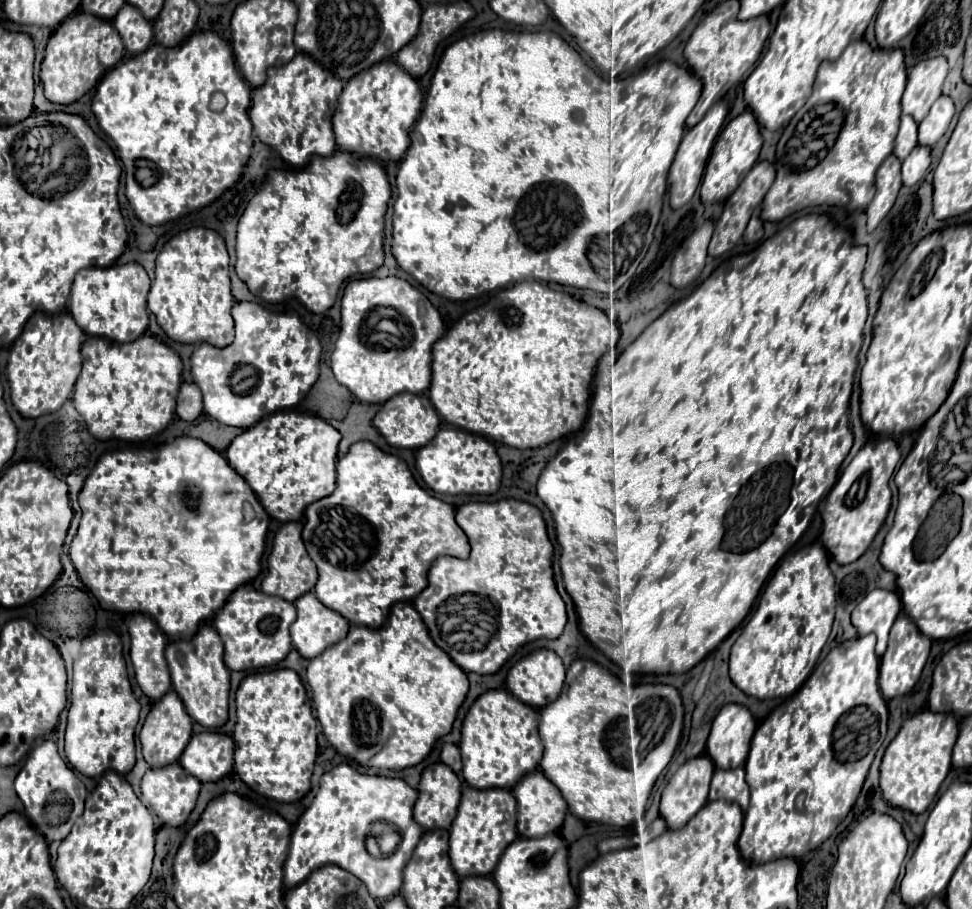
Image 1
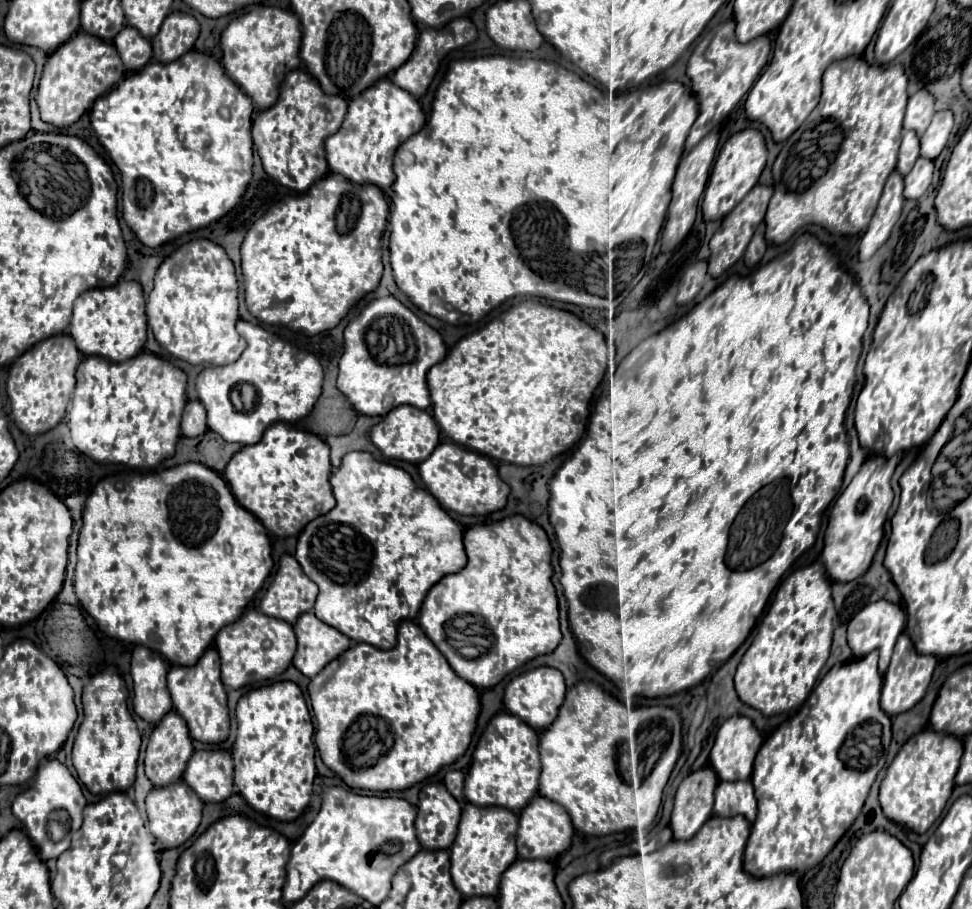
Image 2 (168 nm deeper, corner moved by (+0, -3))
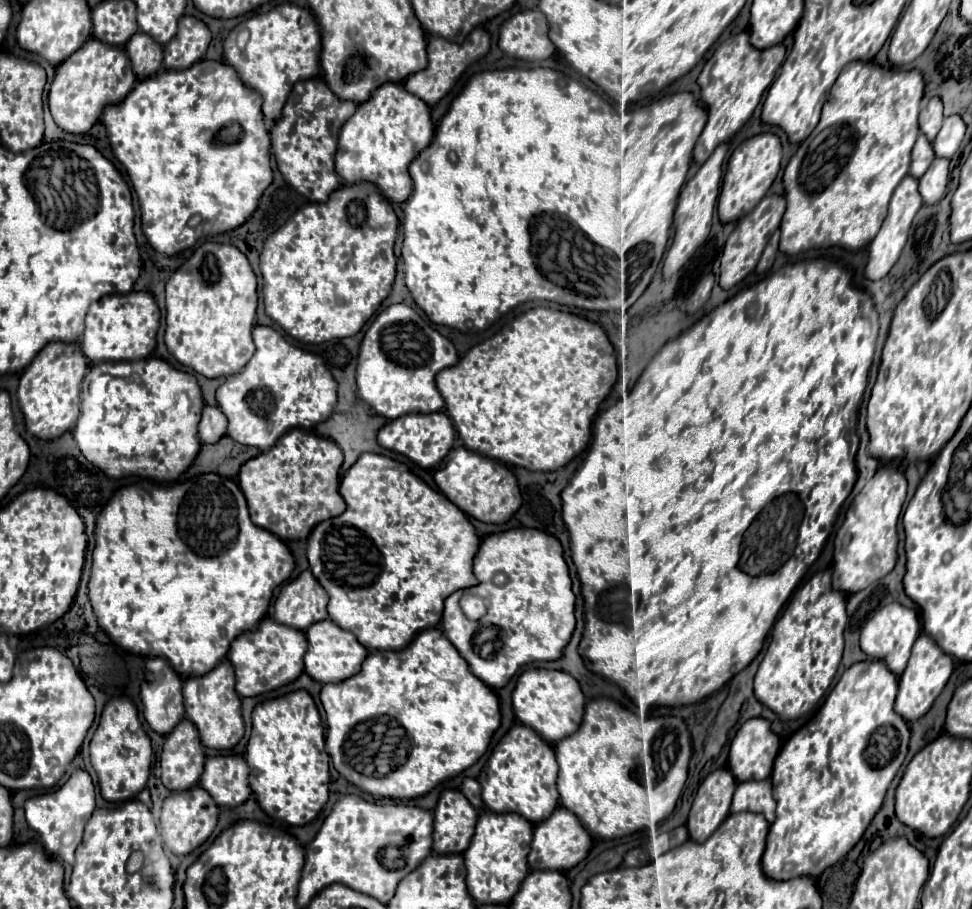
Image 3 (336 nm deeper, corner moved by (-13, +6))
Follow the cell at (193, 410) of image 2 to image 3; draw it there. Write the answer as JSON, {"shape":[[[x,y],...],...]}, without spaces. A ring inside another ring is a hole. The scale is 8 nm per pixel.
{"shape":[[[204,405],[202,409],[202,419],[198,425],[198,435],[202,443],[216,443],[224,433],[226,433],[228,419],[226,415],[212,405]]]}

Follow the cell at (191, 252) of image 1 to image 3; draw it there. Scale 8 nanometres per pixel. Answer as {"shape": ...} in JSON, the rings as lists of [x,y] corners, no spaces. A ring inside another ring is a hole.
{"shape":[[[204,241],[166,283],[166,345],[186,367],[206,377],[228,377],[244,367],[254,351],[252,327],[256,325],[256,275],[246,255],[228,243]],[[208,255],[216,257],[220,279],[208,283],[202,277],[202,263]]]}

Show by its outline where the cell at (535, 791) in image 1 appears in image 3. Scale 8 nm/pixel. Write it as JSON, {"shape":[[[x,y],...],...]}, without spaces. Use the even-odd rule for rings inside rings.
{"shape":[[[558,805],[550,817],[546,817],[544,821],[534,825],[534,833],[532,833],[532,849],[528,853],[528,863],[532,869],[556,869],[556,871],[566,871],[570,867],[574,867],[576,863],[580,863],[586,855],[588,849],[592,845],[592,837],[590,833],[584,829],[584,825],[576,819],[576,815],[572,815],[572,811],[568,811],[566,807]]]}

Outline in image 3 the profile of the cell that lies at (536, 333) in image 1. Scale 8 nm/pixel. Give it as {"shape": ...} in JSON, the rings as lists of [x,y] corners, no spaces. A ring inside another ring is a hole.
{"shape":[[[534,307],[534,309],[514,317],[508,325],[504,325],[490,339],[486,339],[486,341],[478,343],[476,347],[472,347],[456,365],[442,369],[436,375],[436,385],[438,385],[438,391],[442,393],[442,397],[446,401],[446,413],[454,421],[454,427],[456,427],[460,439],[464,441],[464,445],[468,449],[472,449],[480,455],[488,455],[490,459],[502,461],[506,465],[518,465],[518,467],[526,467],[530,471],[554,471],[554,469],[564,467],[574,455],[578,455],[580,451],[586,449],[586,445],[590,441],[590,435],[592,435],[594,415],[596,415],[600,403],[604,401],[604,397],[610,393],[616,379],[618,379],[616,351],[614,351],[608,335],[604,333],[604,329],[598,323],[592,323],[584,317],[574,315],[574,313],[566,313],[566,311],[558,311],[558,309],[550,309],[550,307]]]}

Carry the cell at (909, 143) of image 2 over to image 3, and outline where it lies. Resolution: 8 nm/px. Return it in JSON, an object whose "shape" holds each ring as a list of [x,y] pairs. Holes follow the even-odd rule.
{"shape":[[[924,133],[918,135],[916,139],[916,145],[912,149],[912,165],[910,165],[910,175],[912,177],[922,177],[924,171],[930,167],[934,159],[934,149],[932,149],[932,143],[926,139]]]}

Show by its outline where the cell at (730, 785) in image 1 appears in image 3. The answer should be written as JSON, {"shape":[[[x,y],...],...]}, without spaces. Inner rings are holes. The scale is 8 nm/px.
{"shape":[[[770,779],[764,781],[742,781],[736,785],[734,799],[732,799],[732,813],[740,811],[754,811],[762,813],[768,823],[774,821],[776,801],[772,797],[772,783]]]}

